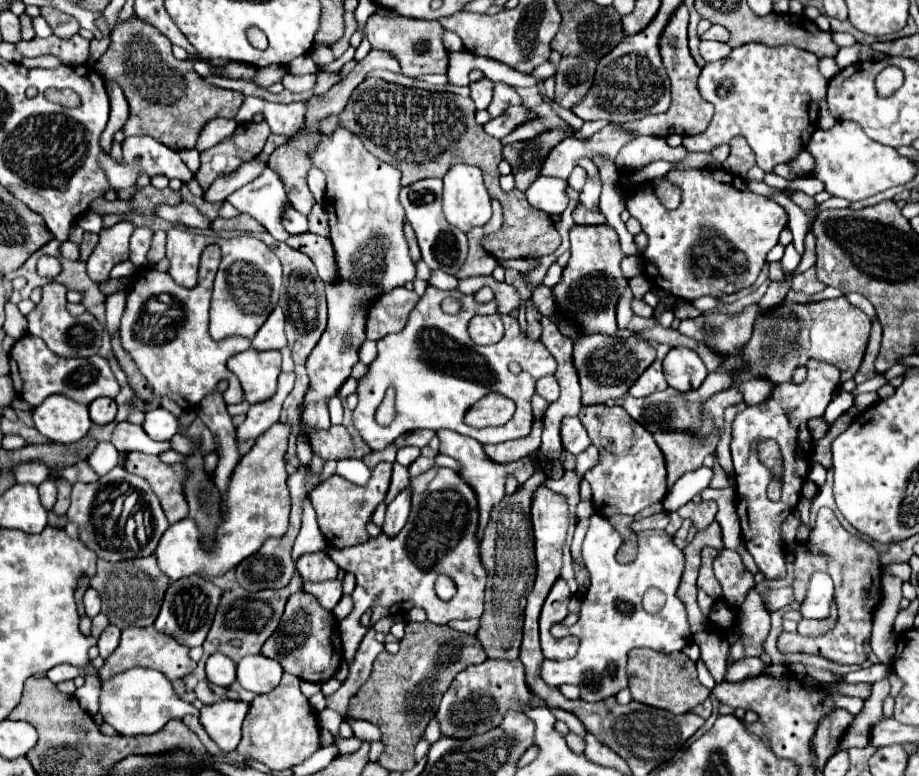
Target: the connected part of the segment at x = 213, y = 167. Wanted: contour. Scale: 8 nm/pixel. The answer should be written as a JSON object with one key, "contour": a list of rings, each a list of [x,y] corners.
{"contour":[[[240,123],[234,135],[220,141],[216,147],[200,153],[200,169],[196,171],[196,181],[202,191],[206,191],[214,179],[236,171],[244,161],[256,157],[270,135],[268,123]]]}

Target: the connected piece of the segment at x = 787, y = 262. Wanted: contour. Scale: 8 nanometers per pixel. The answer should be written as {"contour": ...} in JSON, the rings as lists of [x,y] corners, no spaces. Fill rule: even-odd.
{"contour":[[[794,243],[786,245],[784,257],[782,257],[782,269],[784,269],[784,273],[794,271],[798,267],[798,263],[800,263],[800,253],[794,249]]]}

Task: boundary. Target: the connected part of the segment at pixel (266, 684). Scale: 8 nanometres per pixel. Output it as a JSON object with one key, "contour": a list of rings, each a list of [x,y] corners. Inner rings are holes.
{"contour":[[[248,655],[240,659],[236,667],[238,683],[254,693],[270,693],[280,683],[282,677],[280,663],[264,655]]]}

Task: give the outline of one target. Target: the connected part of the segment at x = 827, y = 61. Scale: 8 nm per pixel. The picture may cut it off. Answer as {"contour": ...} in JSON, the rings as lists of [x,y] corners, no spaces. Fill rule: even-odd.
{"contour":[[[824,57],[820,59],[818,63],[818,69],[820,73],[822,73],[822,75],[828,80],[832,79],[832,77],[841,71],[835,61],[835,58],[833,57]]]}

